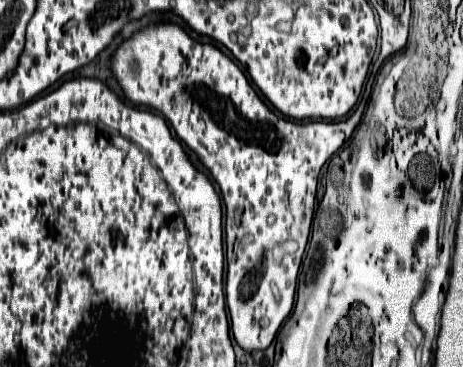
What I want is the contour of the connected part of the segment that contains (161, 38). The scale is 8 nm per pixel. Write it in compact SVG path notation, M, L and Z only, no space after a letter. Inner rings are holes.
M173 23L151 25L135 33L125 41L111 59L113 73L123 87L125 95L137 103L159 111L175 129L177 137L191 147L201 163L209 169L211 177L221 189L221 197L227 209L225 215L225 237L227 237L227 309L231 315L231 329L235 341L245 351L263 351L275 339L281 323L293 309L293 295L297 287L297 271L307 235L315 213L315 191L317 177L325 161L351 137L353 129L360 123L370 99L375 78L367 78L363 92L354 110L341 121L311 121L293 123L273 113L255 93L243 71L233 59L221 53L213 45L193 41L181 27ZM251 235L249 243L243 239ZM283 241L297 241L299 249L293 255L285 255L281 263L273 259L273 247Z

